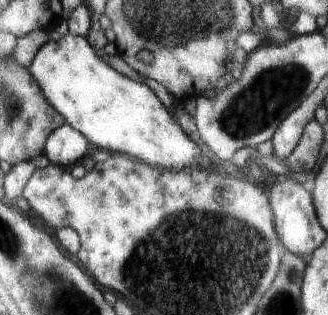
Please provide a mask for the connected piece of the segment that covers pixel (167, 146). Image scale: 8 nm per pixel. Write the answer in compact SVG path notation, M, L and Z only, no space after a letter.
M67 33L60 40L47 41L35 55L29 72L39 83L42 95L60 114L71 128L77 129L97 150L103 149L111 154L121 153L131 158L139 158L145 164L155 164L155 167L167 170L179 170L192 167L200 155L200 148L187 138L187 134L171 116L167 114L165 106L145 83L129 80L127 76L119 74L117 70L101 60L86 38Z

